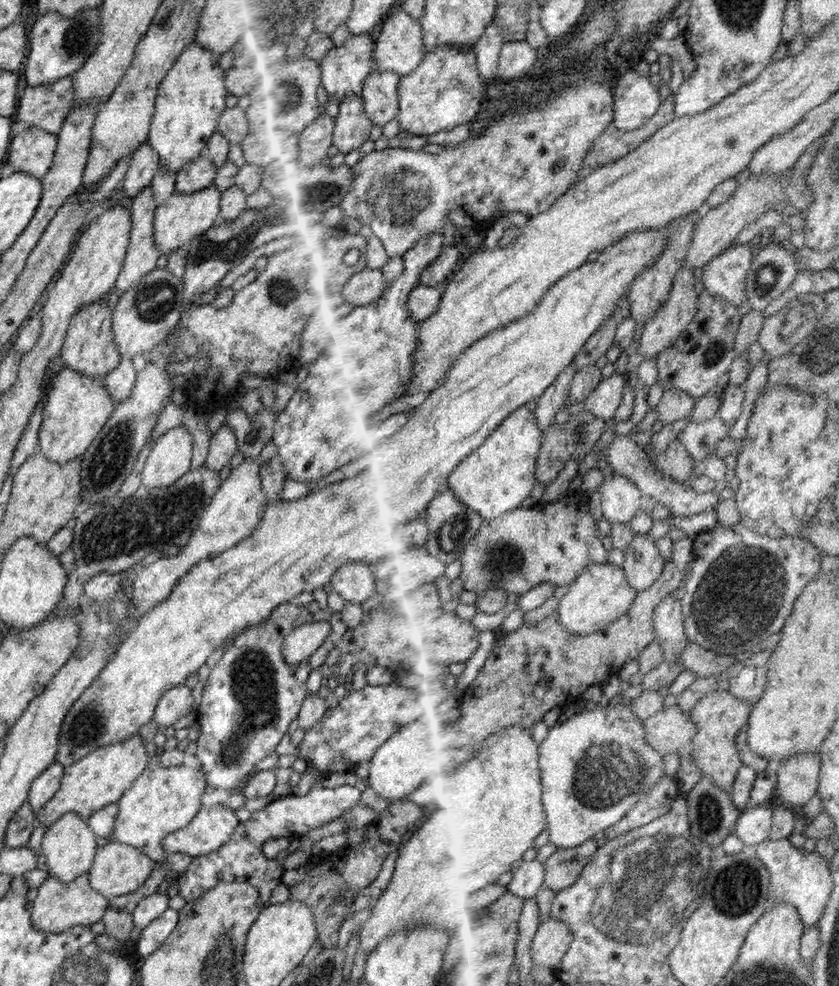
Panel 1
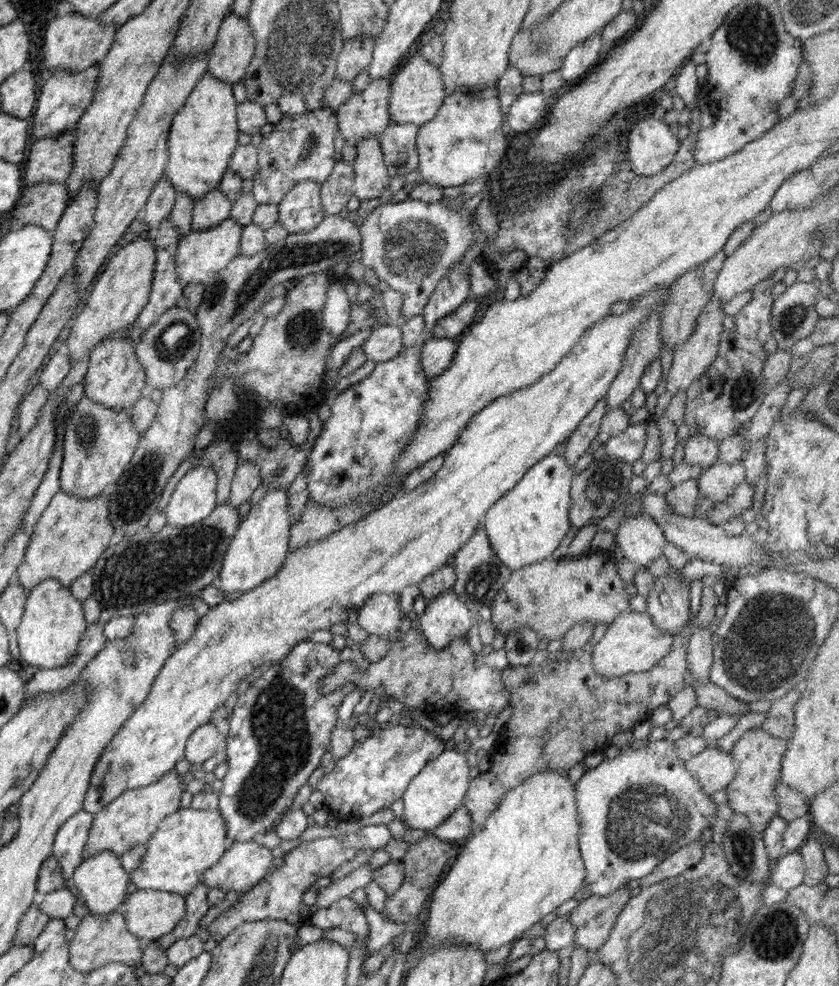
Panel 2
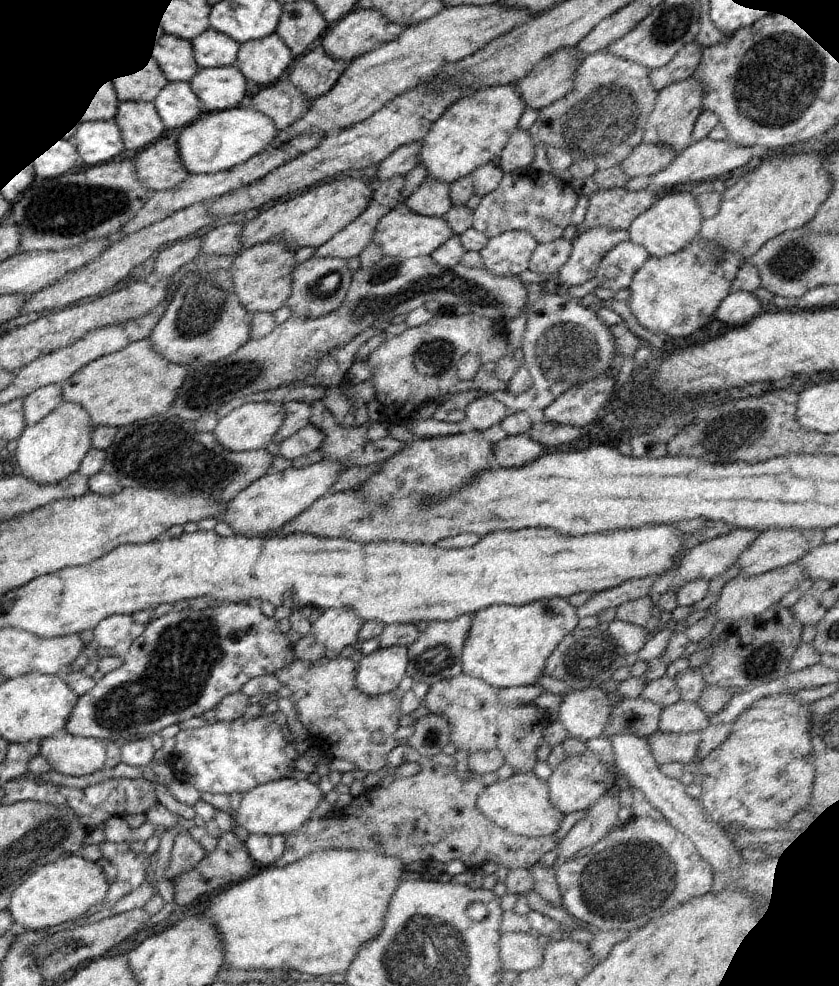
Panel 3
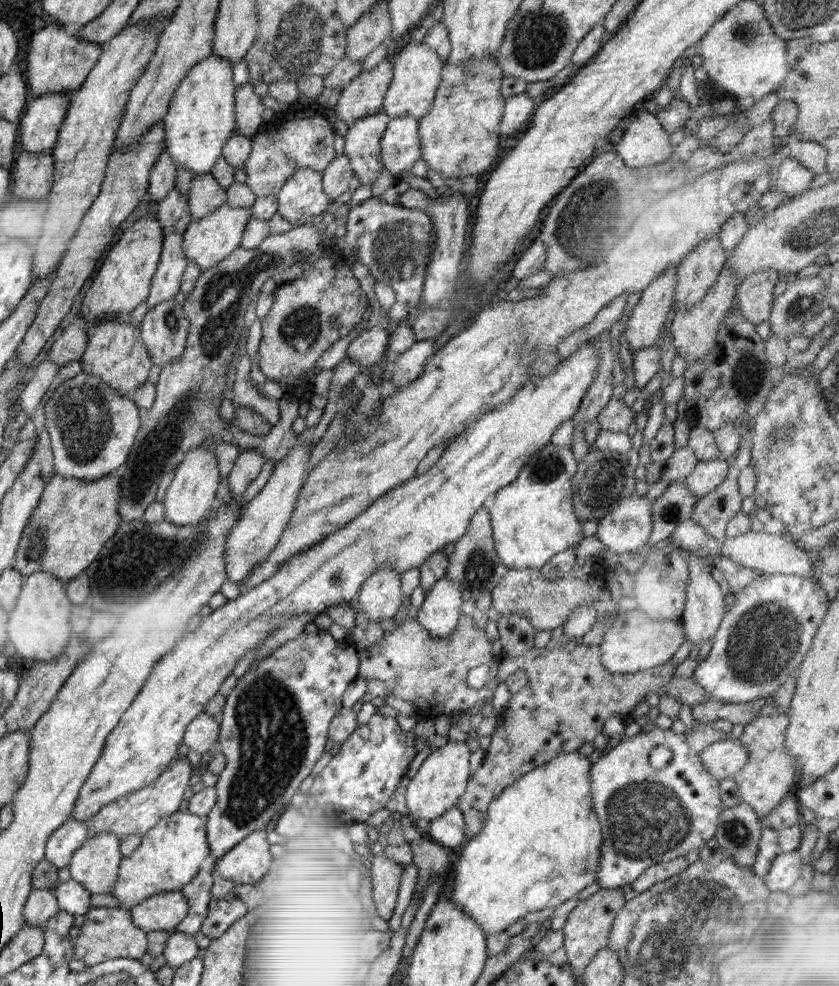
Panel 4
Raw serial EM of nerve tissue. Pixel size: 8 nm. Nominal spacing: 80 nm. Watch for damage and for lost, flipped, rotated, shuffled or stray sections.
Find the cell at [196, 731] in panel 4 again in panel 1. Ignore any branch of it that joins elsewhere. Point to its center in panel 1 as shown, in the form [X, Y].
[176, 703]

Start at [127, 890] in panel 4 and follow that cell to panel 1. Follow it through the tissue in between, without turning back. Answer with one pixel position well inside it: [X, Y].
[164, 800]

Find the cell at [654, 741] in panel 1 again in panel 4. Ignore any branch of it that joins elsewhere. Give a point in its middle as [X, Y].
[724, 759]

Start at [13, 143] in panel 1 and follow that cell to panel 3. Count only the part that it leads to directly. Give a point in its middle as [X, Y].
[282, 101]

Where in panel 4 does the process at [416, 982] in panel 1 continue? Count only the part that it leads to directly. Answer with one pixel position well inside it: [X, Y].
[452, 952]

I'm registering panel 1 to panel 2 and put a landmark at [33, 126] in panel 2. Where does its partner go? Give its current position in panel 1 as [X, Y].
[18, 80]

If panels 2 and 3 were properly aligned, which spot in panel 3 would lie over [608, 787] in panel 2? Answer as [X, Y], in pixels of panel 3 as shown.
[416, 906]

